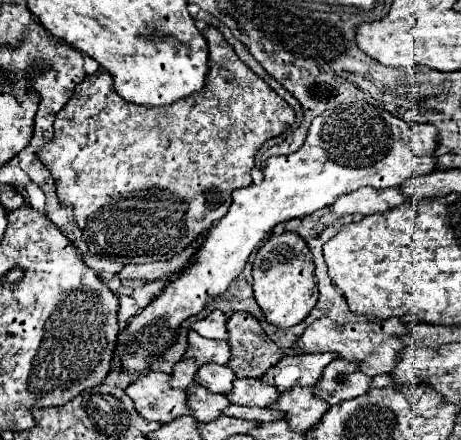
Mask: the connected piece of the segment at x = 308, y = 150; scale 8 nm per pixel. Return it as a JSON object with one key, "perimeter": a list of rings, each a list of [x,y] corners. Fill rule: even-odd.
{"perimeter":[[[344,103],[318,115],[310,125],[302,149],[292,155],[270,157],[260,185],[234,189],[228,213],[208,229],[190,263],[178,271],[176,279],[172,279],[154,301],[132,317],[128,327],[120,329],[112,369],[132,375],[148,373],[152,361],[162,357],[164,351],[176,343],[180,325],[188,317],[202,313],[210,299],[228,289],[242,273],[254,247],[280,221],[312,215],[364,185],[388,189],[402,185],[410,177],[434,171],[436,159],[432,153],[436,149],[436,135],[438,131],[432,125],[410,125],[368,103]]]}

